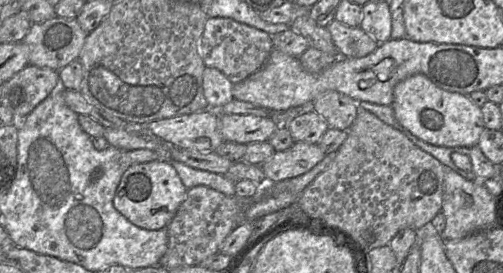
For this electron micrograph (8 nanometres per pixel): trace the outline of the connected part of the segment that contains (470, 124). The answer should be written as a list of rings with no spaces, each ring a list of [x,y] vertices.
[[[423,74],[411,75],[395,85],[391,107],[401,126],[436,146],[476,146],[485,128],[481,107],[475,105],[468,95],[446,91]]]

